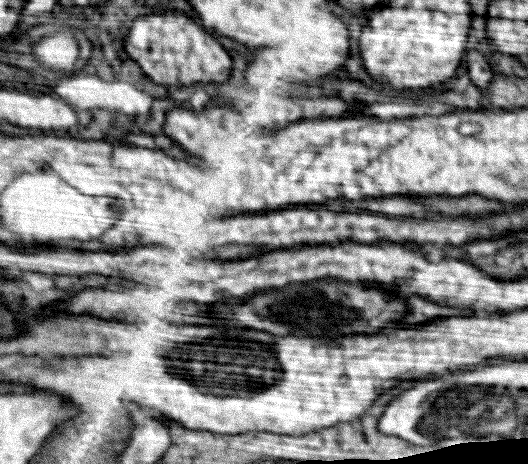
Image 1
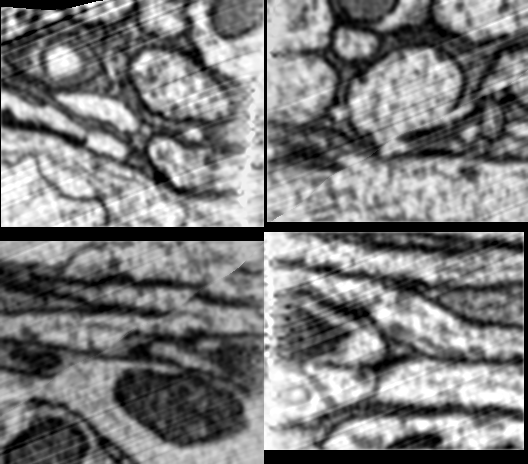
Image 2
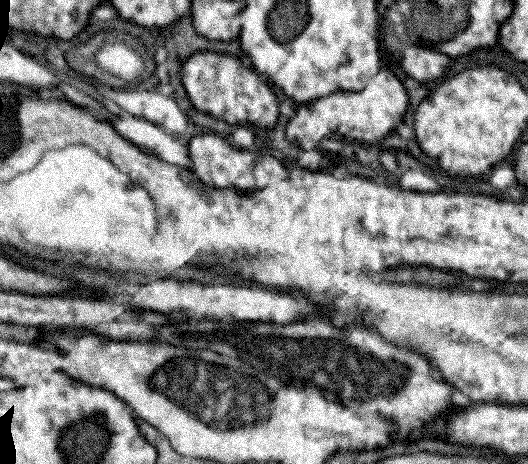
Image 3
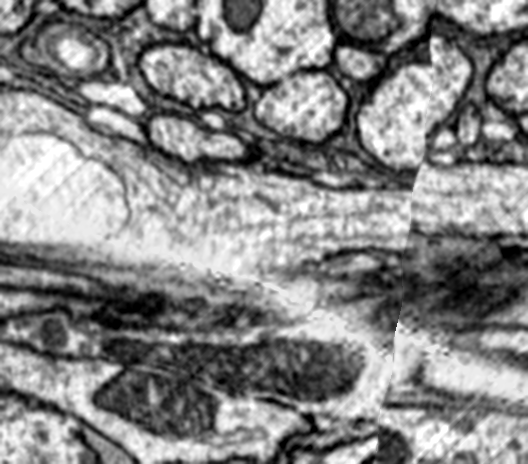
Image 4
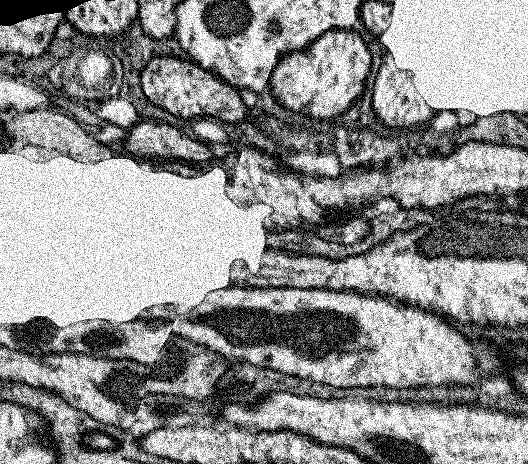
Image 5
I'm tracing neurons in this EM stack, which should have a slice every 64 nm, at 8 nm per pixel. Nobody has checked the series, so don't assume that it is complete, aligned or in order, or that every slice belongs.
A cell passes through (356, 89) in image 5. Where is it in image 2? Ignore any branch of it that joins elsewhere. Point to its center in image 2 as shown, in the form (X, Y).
(300, 87)

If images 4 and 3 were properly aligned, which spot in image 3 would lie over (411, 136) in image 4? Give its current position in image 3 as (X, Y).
(470, 142)

